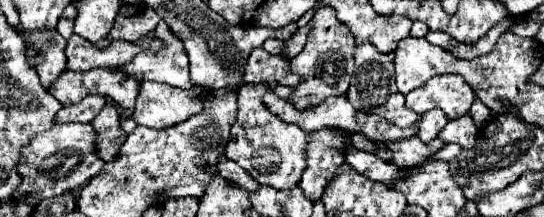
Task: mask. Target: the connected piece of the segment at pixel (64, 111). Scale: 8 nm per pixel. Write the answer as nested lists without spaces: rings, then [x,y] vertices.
[[[88,95],[72,107],[62,107],[60,113],[56,115],[56,121],[58,123],[70,123],[70,121],[88,123],[102,111],[104,105],[106,105],[106,99],[102,95]]]

